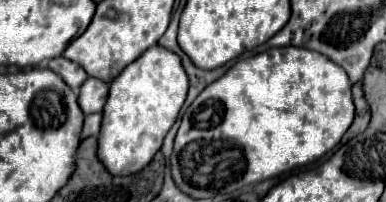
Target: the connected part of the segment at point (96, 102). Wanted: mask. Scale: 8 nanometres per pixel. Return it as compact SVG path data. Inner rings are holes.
M87 79L81 85L79 91L79 107L83 111L83 115L91 115L91 113L99 113L105 105L109 87L103 81L95 81L95 79Z

